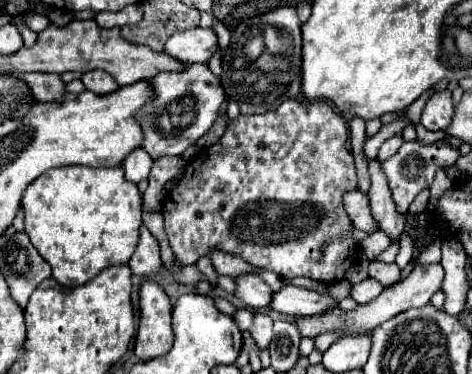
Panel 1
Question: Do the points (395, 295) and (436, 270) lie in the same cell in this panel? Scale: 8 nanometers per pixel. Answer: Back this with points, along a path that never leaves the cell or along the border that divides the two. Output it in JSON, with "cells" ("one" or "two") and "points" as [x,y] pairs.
{"cells":"one","points":[[406,289]]}

